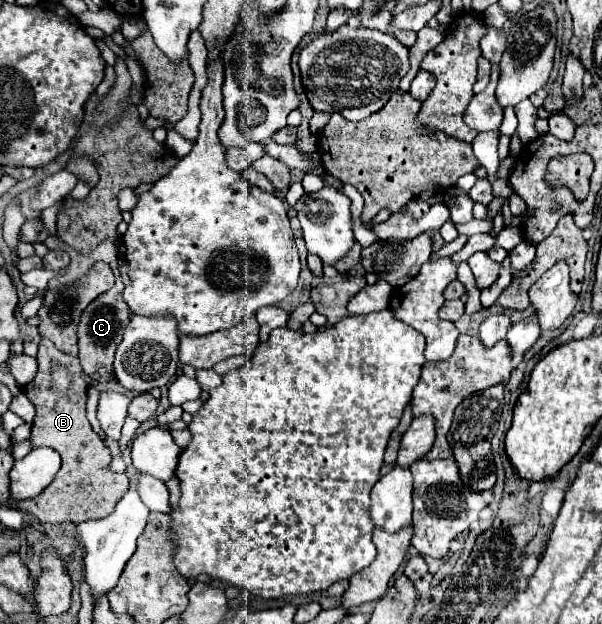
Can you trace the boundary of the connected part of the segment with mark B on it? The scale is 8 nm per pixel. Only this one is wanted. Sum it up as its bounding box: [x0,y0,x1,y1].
[18,339,130,523]

